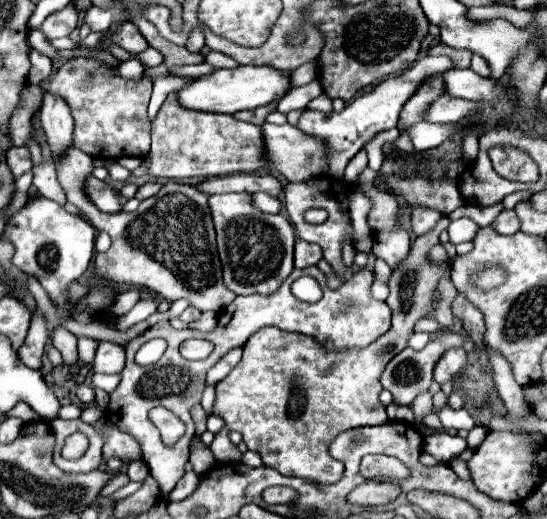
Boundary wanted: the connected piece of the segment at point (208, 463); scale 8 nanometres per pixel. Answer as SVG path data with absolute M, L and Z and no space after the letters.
M200 441L190 448L190 464L196 474L204 474L216 464L216 460L209 447Z

